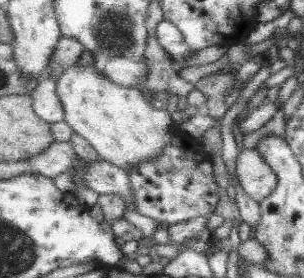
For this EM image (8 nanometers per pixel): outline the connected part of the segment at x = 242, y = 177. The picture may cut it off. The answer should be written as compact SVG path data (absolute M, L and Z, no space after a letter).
M259 144L254 148L242 147L236 158L236 175L246 193L261 203L278 188L279 176L259 152Z

